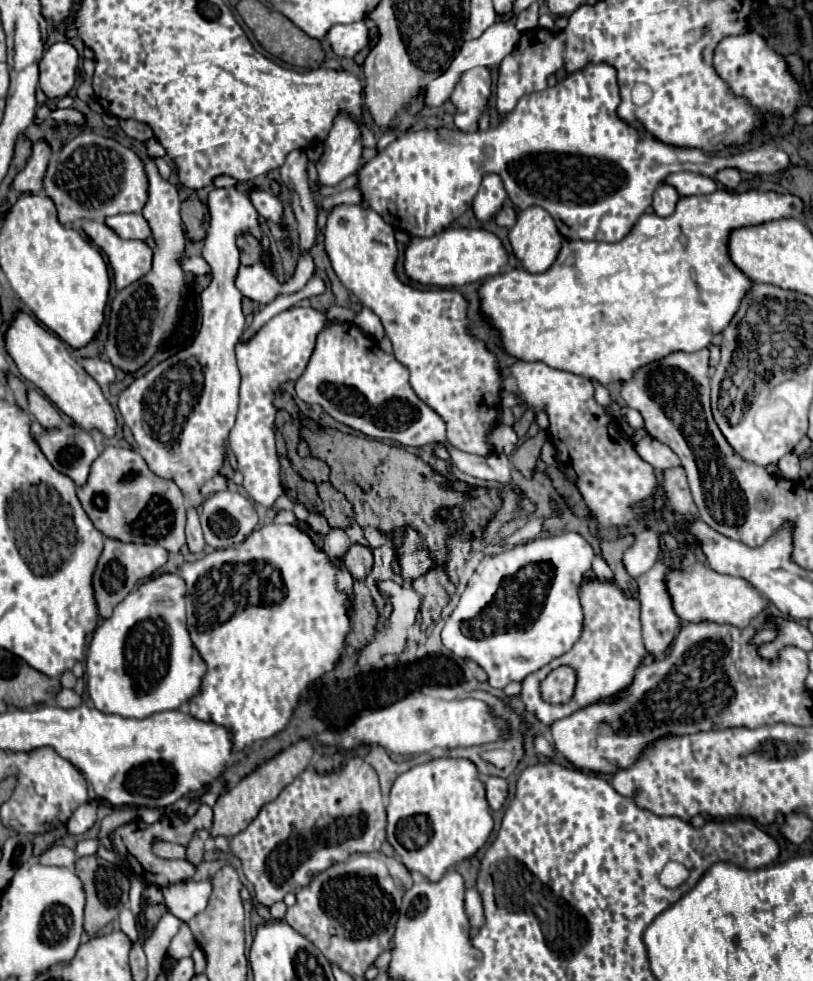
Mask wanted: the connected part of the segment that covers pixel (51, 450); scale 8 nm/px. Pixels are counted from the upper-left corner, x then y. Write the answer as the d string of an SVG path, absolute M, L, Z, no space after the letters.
M78 425L52 429L40 435L38 445L54 469L68 475L78 487L86 483L92 461L98 457L94 439Z

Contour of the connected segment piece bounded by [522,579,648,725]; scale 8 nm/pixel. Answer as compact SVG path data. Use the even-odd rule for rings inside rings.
M600 579L584 581L580 587L580 601L584 609L584 627L576 645L568 653L564 653L562 657L556 657L554 661L550 661L548 665L534 671L522 681L522 701L526 709L536 713L536 717L546 725L552 725L554 721L568 717L574 711L586 705L592 705L596 701L614 699L618 691L622 691L632 683L636 667L648 655L640 633L640 603L636 599L626 597L616 583L600 581ZM562 665L568 665L570 669L574 669L576 689L568 703L552 705L542 699L540 683L552 669L558 669Z

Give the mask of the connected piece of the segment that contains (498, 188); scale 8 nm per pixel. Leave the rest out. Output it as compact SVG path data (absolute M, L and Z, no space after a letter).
M492 173L484 175L480 191L476 193L474 205L472 205L476 219L480 221L492 219L500 211L504 199L506 199L506 191L504 191L500 175L492 175Z

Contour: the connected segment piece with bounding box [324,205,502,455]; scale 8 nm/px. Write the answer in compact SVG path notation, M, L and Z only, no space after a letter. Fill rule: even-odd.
M334 205L328 211L326 219L324 247L344 287L350 289L362 301L362 305L366 305L380 317L384 331L394 345L396 359L410 369L412 389L426 405L430 405L446 421L448 441L456 449L466 453L476 453L476 455L492 453L492 445L486 441L486 435L498 421L502 377L496 367L496 355L492 355L482 341L476 341L468 333L466 299L458 291L414 289L412 285L402 283L394 271L398 259L394 229L378 213L372 213L372 209L364 209L360 205Z

